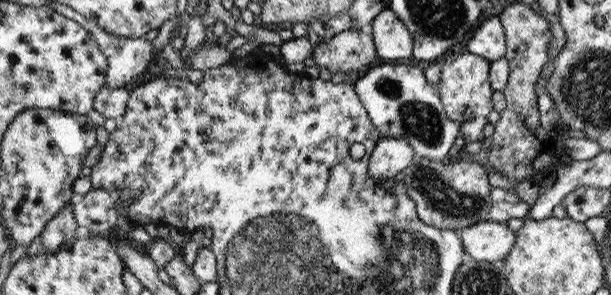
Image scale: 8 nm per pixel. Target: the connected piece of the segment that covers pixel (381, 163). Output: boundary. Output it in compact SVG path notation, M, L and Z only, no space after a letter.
M385 137L372 154L372 175L393 182L396 174L410 165L414 151L405 139Z

